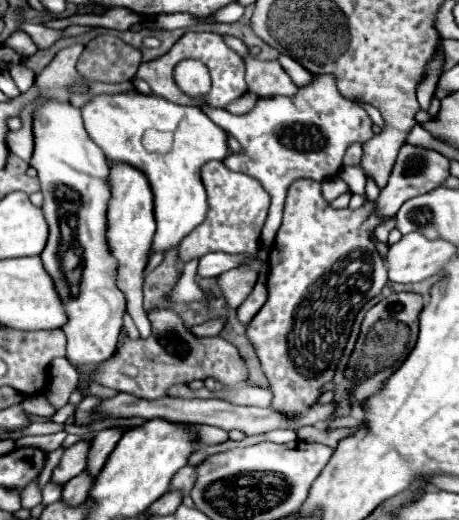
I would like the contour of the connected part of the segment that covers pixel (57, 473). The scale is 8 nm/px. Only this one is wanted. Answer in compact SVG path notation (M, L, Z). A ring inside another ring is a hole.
M78 442L74 446L70 446L60 464L54 468L52 472L52 484L58 484L58 486L64 486L70 478L78 476L82 470L84 470L84 464L86 464L86 452L88 452L88 442Z

